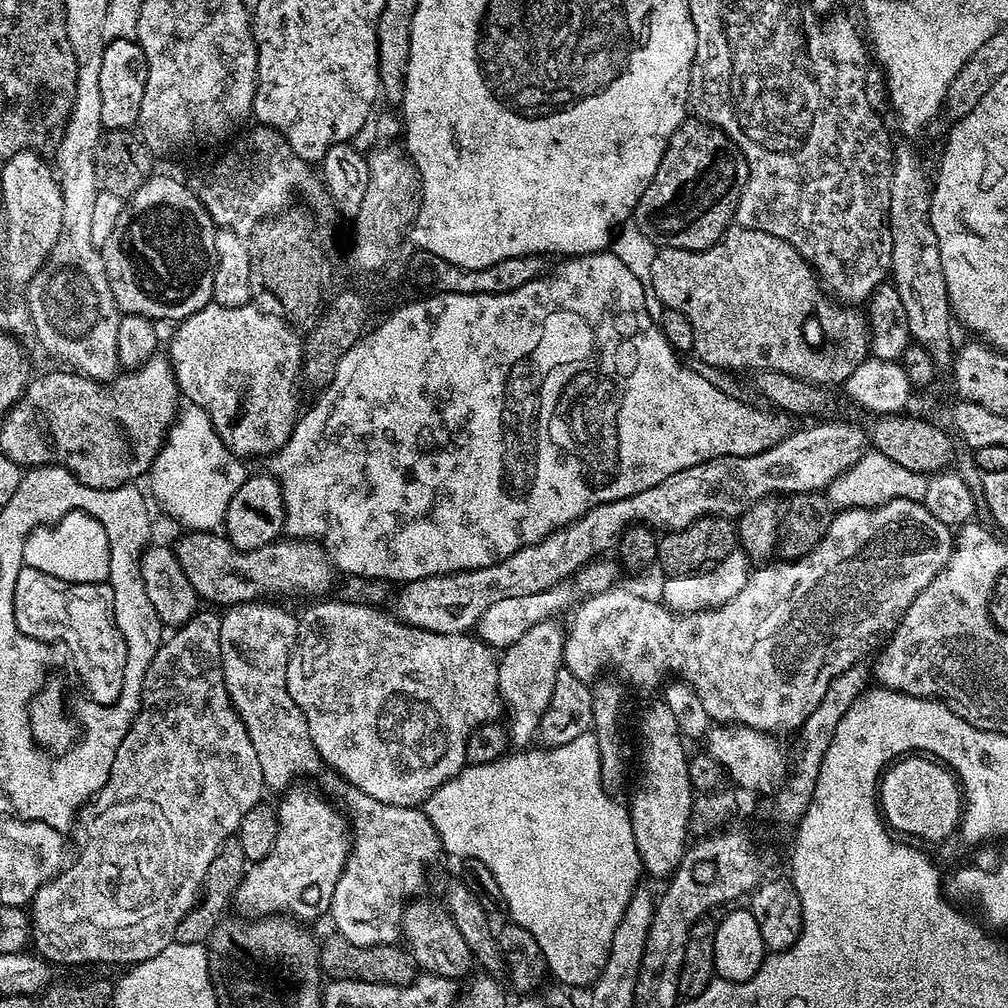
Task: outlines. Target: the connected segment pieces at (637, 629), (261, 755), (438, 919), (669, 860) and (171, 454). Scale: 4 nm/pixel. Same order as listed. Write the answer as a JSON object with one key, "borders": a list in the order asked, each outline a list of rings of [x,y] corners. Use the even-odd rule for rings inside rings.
{"borders":[[[[891,500],[878,505],[877,508],[840,510],[833,515],[830,530],[821,540],[816,542],[816,545],[806,555],[793,559],[791,562],[784,562],[788,564],[768,562],[757,567],[749,576],[748,584],[742,590],[742,594],[738,594],[738,598],[730,598],[730,602],[726,602],[717,608],[702,610],[689,616],[681,616],[675,612],[669,612],[663,603],[657,602],[655,599],[653,599],[654,601],[647,600],[644,596],[635,596],[634,593],[627,592],[623,586],[617,586],[611,588],[608,592],[591,596],[590,599],[576,605],[571,613],[571,616],[573,615],[572,621],[567,621],[564,634],[563,667],[578,679],[592,682],[603,673],[600,671],[603,670],[604,663],[608,660],[609,666],[617,672],[615,675],[621,681],[629,680],[636,688],[652,688],[655,684],[657,686],[663,685],[669,679],[668,672],[677,672],[680,675],[677,677],[683,683],[689,684],[698,694],[698,698],[702,698],[702,706],[706,706],[709,721],[715,722],[717,725],[736,725],[769,734],[781,734],[780,732],[788,732],[791,728],[792,731],[799,730],[806,722],[806,718],[810,718],[810,714],[814,714],[818,702],[822,702],[822,694],[826,694],[826,690],[834,683],[837,676],[841,676],[846,670],[850,670],[850,666],[861,663],[865,659],[864,652],[870,651],[872,647],[875,649],[881,643],[882,637],[891,633],[896,625],[903,620],[908,613],[908,607],[930,586],[930,582],[934,582],[936,575],[943,568],[948,567],[953,551],[953,529],[947,528],[942,522],[938,522],[938,518],[934,518],[934,514],[930,514],[930,510],[926,510],[926,506],[921,501]]],[[[268,602],[233,604],[225,611],[228,613],[220,616],[220,665],[230,702],[246,726],[250,742],[254,742],[254,751],[258,753],[258,766],[262,766],[265,789],[272,791],[273,788],[276,794],[280,794],[293,787],[301,778],[308,778],[304,776],[318,775],[322,761],[310,738],[302,710],[298,710],[294,698],[290,698],[290,690],[286,690],[286,666],[296,641],[297,617],[291,616],[284,608],[264,603]]],[[[413,898],[404,905],[400,931],[406,951],[412,957],[417,969],[430,976],[441,976],[460,982],[471,968],[474,968],[472,951],[462,938],[462,930],[454,926],[451,916],[439,903],[430,904],[425,898]]],[[[656,698],[643,710],[638,732],[639,770],[632,798],[628,801],[629,831],[634,834],[643,871],[666,880],[680,865],[686,851],[686,834],[690,832],[688,822],[694,799],[694,789],[689,780],[690,758],[684,750],[685,741],[680,735],[674,714],[662,698]]],[[[188,404],[187,406],[181,407],[180,411],[176,413],[172,421],[172,427],[168,429],[168,434],[164,438],[164,444],[160,447],[160,453],[154,458],[151,468],[149,468],[146,473],[146,481],[148,480],[149,488],[147,488],[147,491],[150,493],[150,496],[150,491],[152,491],[153,497],[151,496],[151,499],[154,501],[154,504],[154,499],[156,499],[157,506],[160,507],[170,519],[177,520],[182,526],[181,529],[191,530],[193,532],[211,532],[221,527],[224,515],[226,514],[226,506],[230,506],[230,498],[234,498],[238,486],[242,486],[242,482],[247,480],[250,475],[250,469],[244,464],[247,463],[245,463],[241,457],[235,456],[235,454],[222,442],[222,438],[214,430],[214,426],[210,422],[206,410],[202,410],[193,404]]]]}

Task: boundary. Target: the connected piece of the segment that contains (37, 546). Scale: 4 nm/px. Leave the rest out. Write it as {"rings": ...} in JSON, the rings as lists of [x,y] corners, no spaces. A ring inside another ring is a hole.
{"rings":[[[72,511],[51,525],[35,528],[23,544],[25,567],[75,584],[103,584],[110,572],[110,544],[105,528],[92,515]]]}

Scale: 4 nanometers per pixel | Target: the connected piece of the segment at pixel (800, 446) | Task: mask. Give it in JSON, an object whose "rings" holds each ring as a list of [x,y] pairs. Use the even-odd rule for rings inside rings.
{"rings":[[[816,424],[813,428],[804,428],[793,431],[778,446],[766,450],[762,454],[750,454],[749,456],[716,456],[713,460],[707,460],[704,464],[690,466],[686,470],[678,470],[678,474],[670,474],[658,486],[650,486],[650,490],[642,490],[638,494],[630,494],[626,498],[611,500],[605,504],[594,506],[586,514],[579,516],[572,524],[565,528],[559,528],[557,532],[551,532],[546,538],[542,538],[536,544],[526,544],[522,550],[510,554],[510,558],[502,558],[494,566],[475,568],[465,572],[448,572],[444,576],[428,576],[424,580],[410,580],[403,585],[404,588],[395,593],[396,619],[408,624],[412,628],[430,630],[434,634],[468,634],[476,627],[476,623],[485,614],[494,602],[502,598],[518,598],[525,594],[538,594],[538,590],[550,590],[558,582],[562,582],[570,574],[574,574],[584,564],[591,560],[603,557],[617,547],[620,535],[627,528],[635,524],[647,524],[653,530],[661,533],[677,532],[679,528],[690,526],[703,516],[727,516],[739,518],[751,504],[760,500],[775,497],[775,492],[819,492],[827,489],[836,476],[854,466],[864,457],[870,440],[860,428],[852,424]]]}

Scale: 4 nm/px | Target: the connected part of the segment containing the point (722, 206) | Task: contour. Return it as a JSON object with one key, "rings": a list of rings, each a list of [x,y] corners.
{"rings":[[[685,119],[672,135],[668,149],[664,151],[662,162],[654,178],[646,186],[642,198],[636,204],[634,224],[661,248],[681,248],[682,250],[706,250],[724,237],[733,227],[740,192],[748,180],[748,163],[742,150],[722,129],[704,120]]]}

